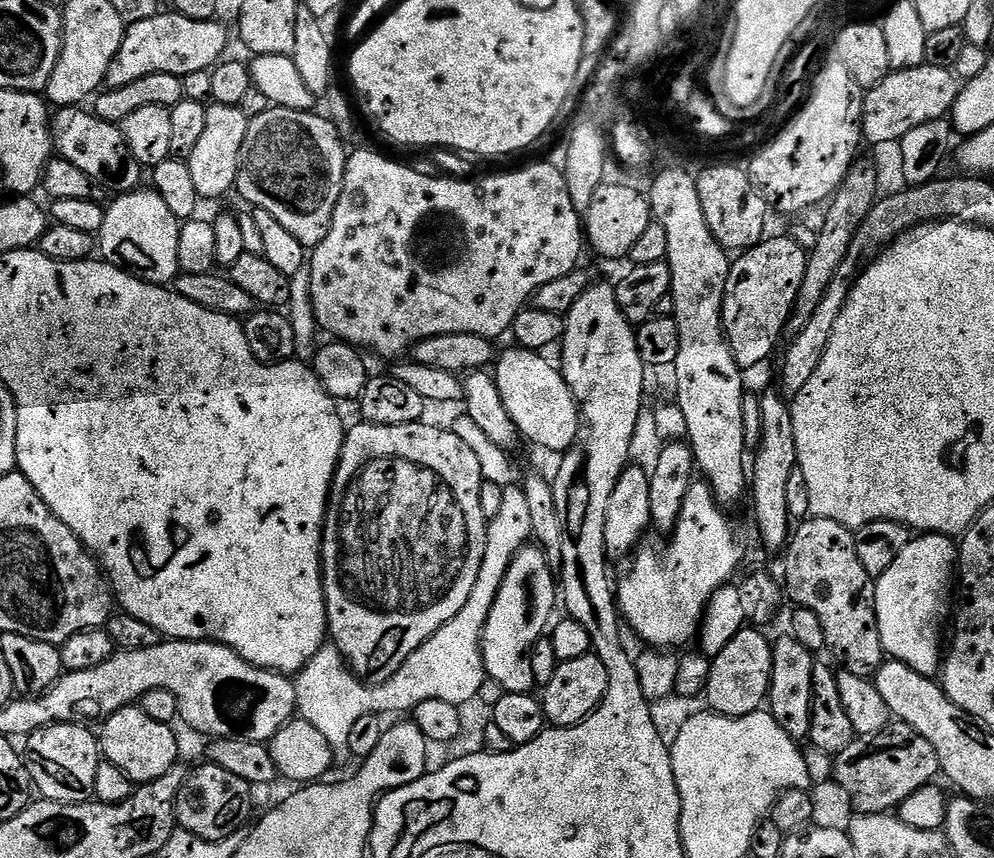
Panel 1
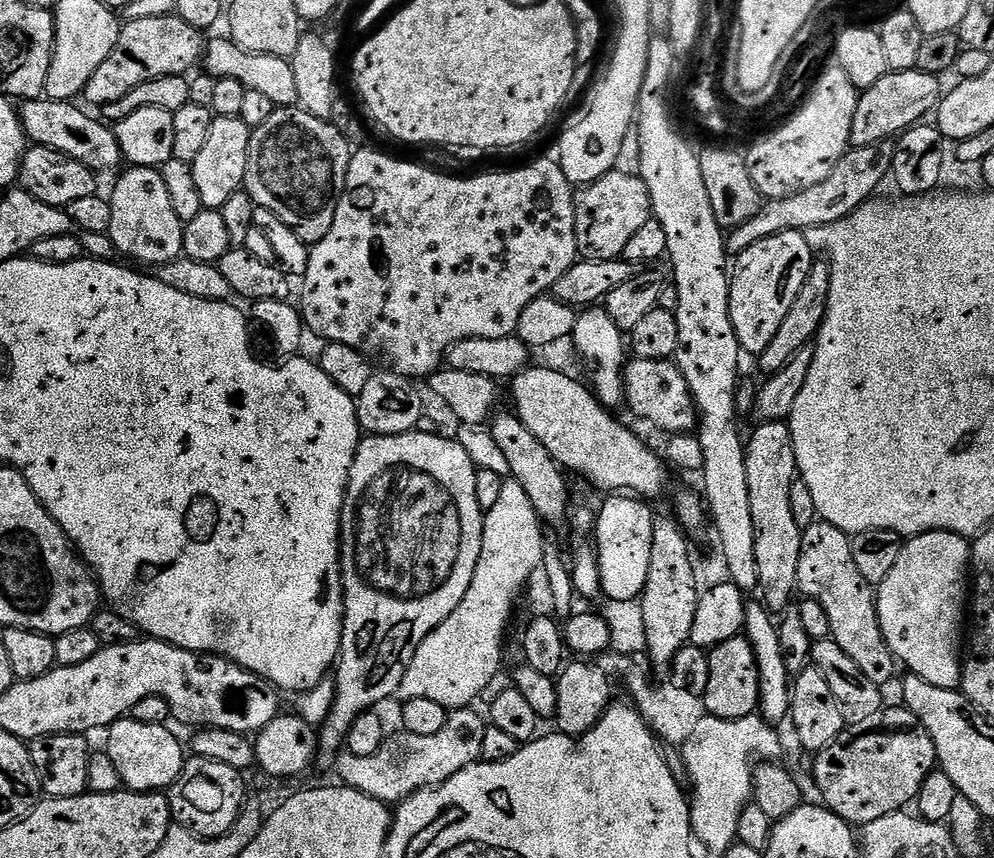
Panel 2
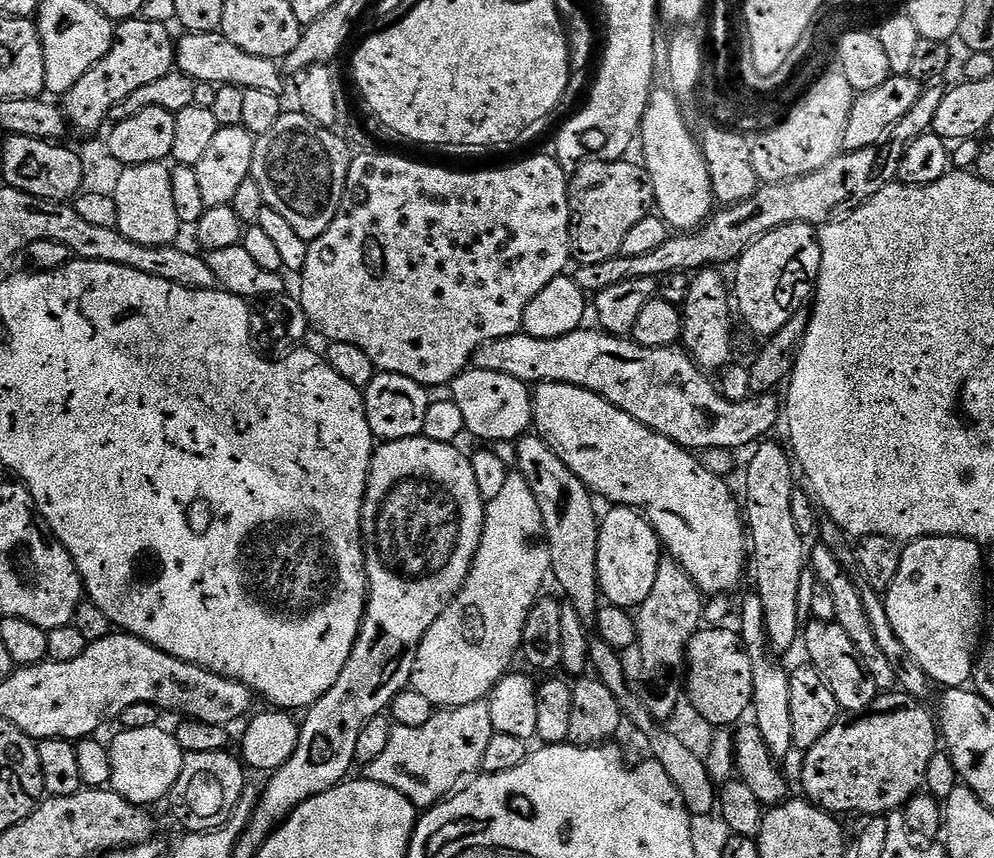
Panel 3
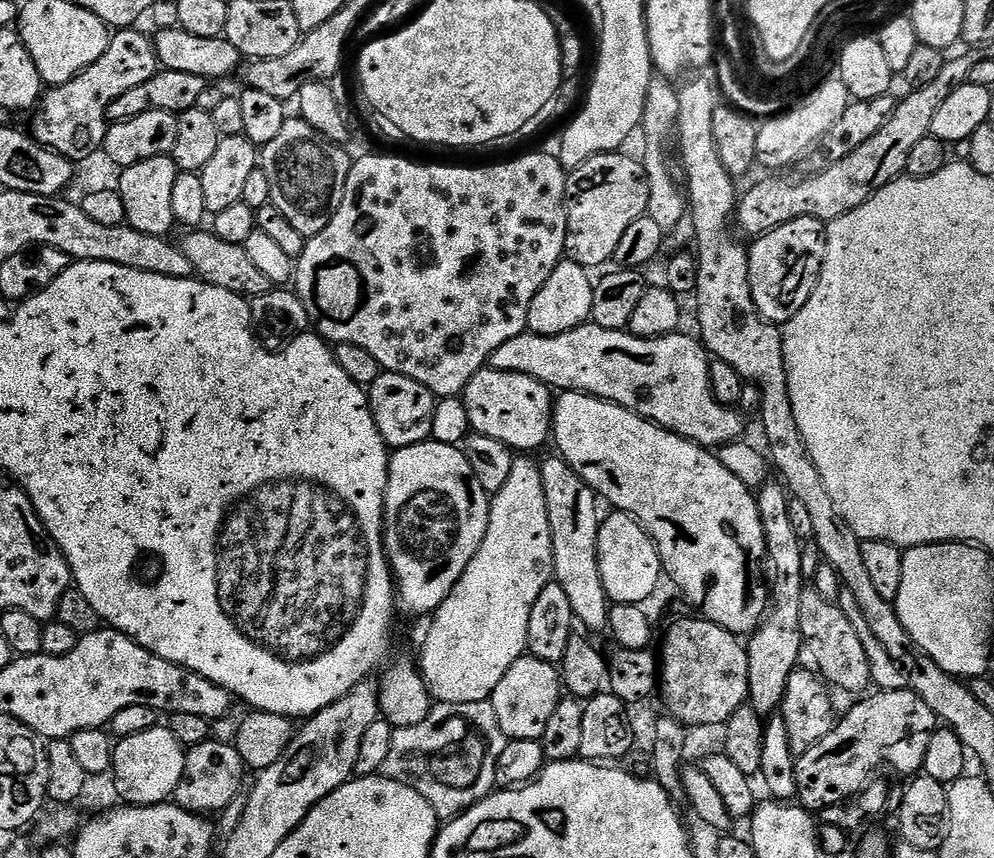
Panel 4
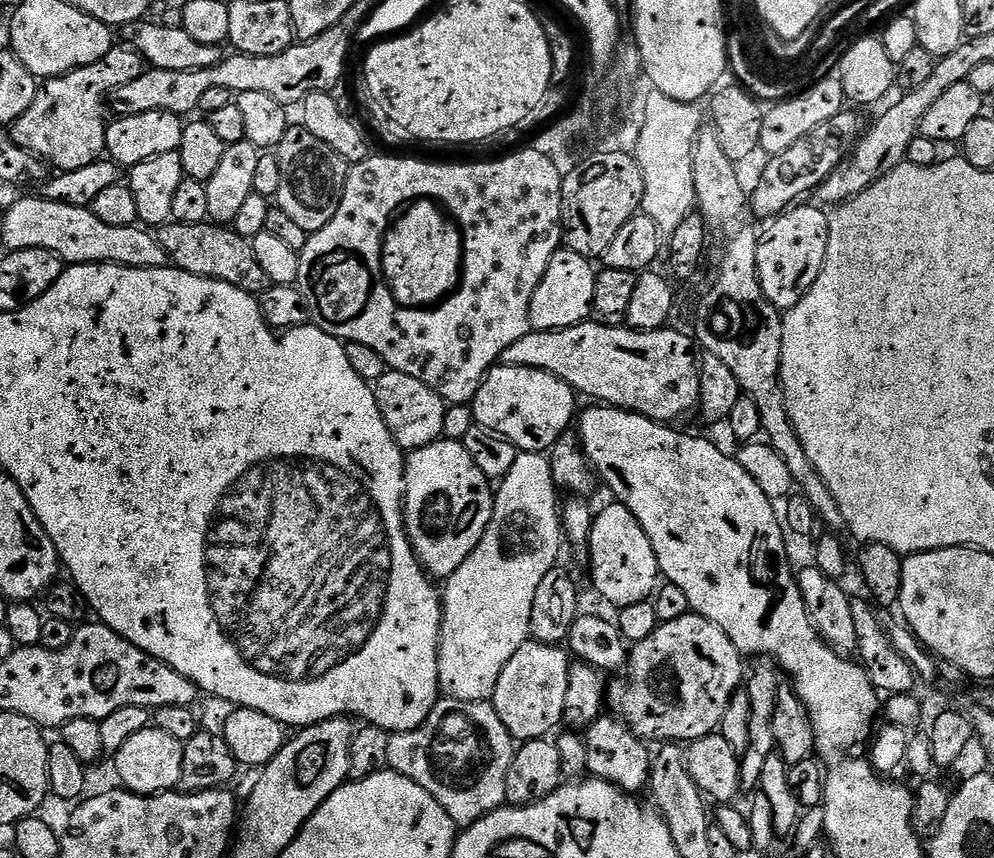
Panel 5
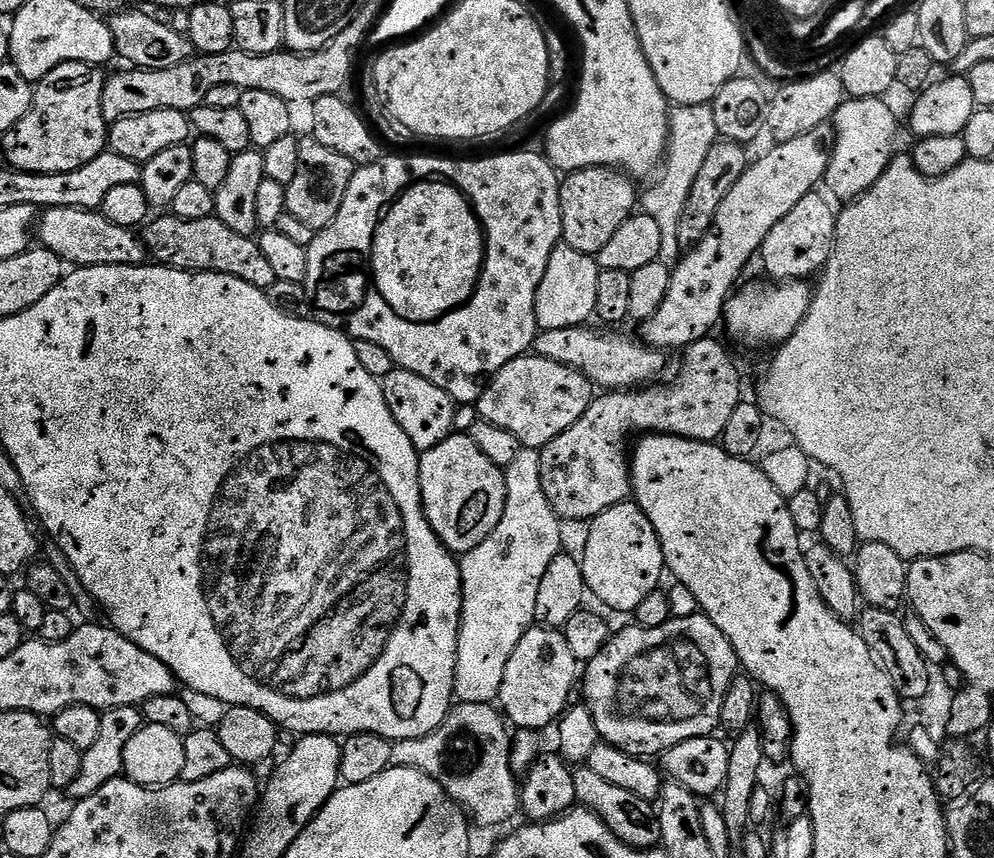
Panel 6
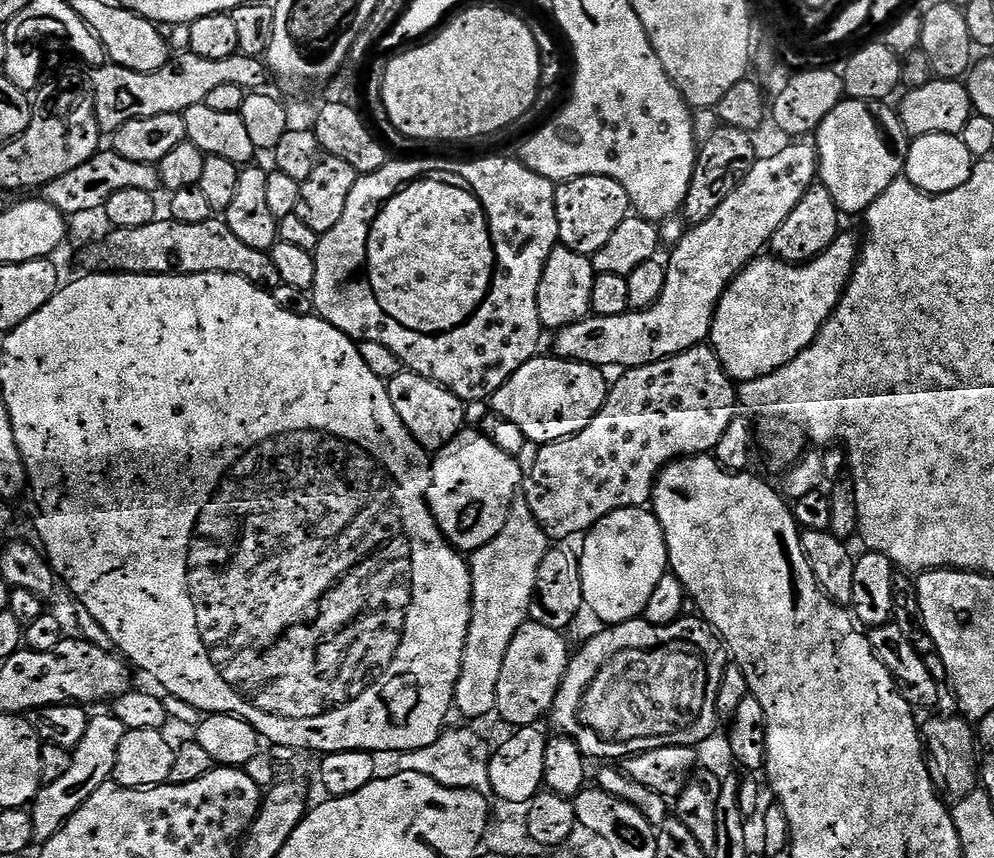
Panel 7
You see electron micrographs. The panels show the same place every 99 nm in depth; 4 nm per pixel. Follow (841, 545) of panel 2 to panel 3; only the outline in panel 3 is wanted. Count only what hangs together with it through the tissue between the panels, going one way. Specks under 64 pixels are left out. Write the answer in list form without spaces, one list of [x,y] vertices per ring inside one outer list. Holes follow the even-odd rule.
[[[827,546],[811,549],[810,552],[810,571],[816,577],[816,583],[826,586],[834,598],[834,607],[836,609],[836,623],[846,630],[846,635],[854,641],[854,646],[858,646],[858,654],[862,654],[866,670],[870,678],[876,683],[877,689],[881,693],[887,694],[897,687],[894,666],[890,666],[890,661],[886,654],[878,647],[878,641],[874,638],[874,629],[870,626],[870,618],[866,618],[866,609],[862,606],[860,592],[856,588],[856,580],[851,576],[849,569],[845,568],[835,554],[833,549]]]

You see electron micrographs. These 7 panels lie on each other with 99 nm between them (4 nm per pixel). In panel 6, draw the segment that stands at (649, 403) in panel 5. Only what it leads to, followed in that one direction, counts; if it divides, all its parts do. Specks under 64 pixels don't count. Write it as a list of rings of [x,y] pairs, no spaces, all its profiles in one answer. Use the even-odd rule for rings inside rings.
[[[581,326],[540,332],[534,345],[535,355],[582,373],[600,390],[631,390],[637,386],[647,386],[659,377],[656,375],[664,368],[663,351],[649,348],[643,342],[635,344],[620,336],[603,336],[590,329],[591,327]]]

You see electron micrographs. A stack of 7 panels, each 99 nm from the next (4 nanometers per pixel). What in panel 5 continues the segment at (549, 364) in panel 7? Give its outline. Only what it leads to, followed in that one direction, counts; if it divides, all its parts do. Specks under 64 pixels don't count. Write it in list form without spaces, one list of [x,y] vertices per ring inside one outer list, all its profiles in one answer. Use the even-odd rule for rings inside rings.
[[[497,363],[485,376],[470,411],[477,425],[510,441],[522,452],[547,453],[573,427],[578,393],[562,378],[526,366]]]

